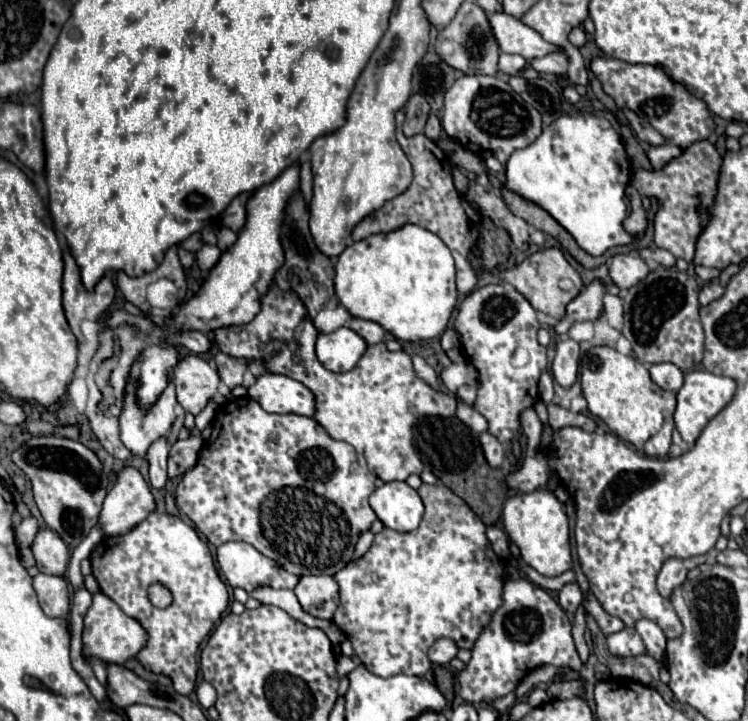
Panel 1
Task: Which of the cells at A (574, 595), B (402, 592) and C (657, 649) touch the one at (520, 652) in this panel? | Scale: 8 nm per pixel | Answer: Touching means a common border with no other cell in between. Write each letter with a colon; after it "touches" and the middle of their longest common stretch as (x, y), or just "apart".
A: touches (561, 606)
B: touches (492, 616)
C: apart

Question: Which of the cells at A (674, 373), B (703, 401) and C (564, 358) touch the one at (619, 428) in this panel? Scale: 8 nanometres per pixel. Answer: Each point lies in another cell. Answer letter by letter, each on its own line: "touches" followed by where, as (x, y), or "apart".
A: touches (656, 384)
B: touches (673, 412)
C: touches (578, 363)

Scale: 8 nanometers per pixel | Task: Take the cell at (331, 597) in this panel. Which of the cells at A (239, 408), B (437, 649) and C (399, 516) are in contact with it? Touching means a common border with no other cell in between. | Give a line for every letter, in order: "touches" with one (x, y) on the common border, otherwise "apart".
A: touches (317, 575)
B: apart
C: apart

